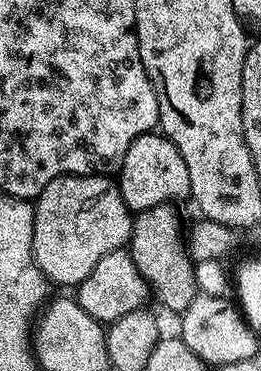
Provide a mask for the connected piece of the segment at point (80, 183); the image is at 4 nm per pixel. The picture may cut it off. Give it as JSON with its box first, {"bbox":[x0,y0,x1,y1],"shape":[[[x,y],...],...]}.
{"bbox":[33,175,133,288],"shape":[[[62,175],[41,189],[33,206],[33,257],[48,284],[78,288],[105,253],[126,248],[131,242],[133,213],[125,205],[114,178]]]}

